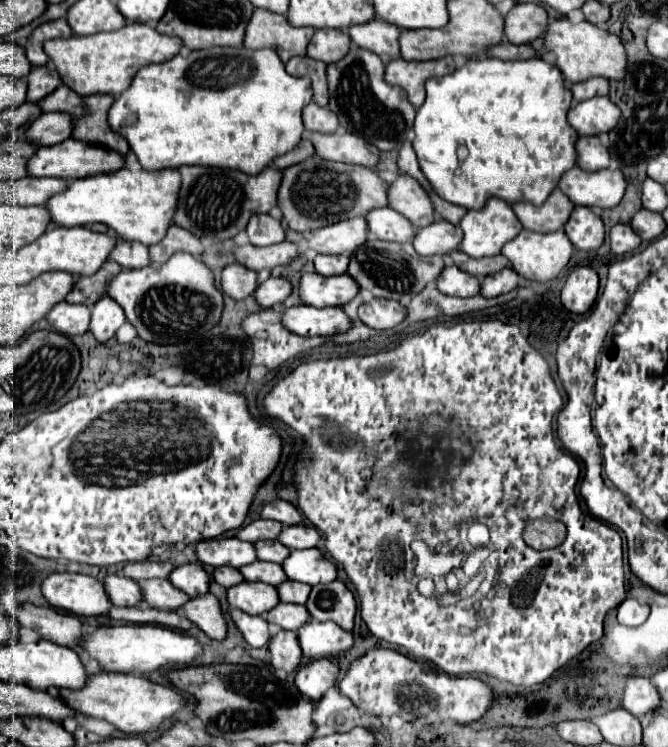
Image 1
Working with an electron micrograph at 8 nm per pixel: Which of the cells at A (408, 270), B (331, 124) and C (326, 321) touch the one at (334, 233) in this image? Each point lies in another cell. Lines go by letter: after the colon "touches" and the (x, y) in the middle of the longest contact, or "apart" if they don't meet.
A: touches (359, 247)
B: apart
C: apart

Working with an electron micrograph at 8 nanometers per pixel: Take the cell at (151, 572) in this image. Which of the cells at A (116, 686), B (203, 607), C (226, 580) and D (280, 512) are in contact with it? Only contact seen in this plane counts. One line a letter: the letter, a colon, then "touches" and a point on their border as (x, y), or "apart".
A: apart
B: apart
C: apart
D: apart

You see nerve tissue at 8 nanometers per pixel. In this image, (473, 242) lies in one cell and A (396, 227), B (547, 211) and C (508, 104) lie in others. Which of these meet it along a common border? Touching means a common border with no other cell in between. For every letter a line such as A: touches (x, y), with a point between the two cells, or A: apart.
A: apart
B: touches (516, 216)
C: touches (488, 200)

